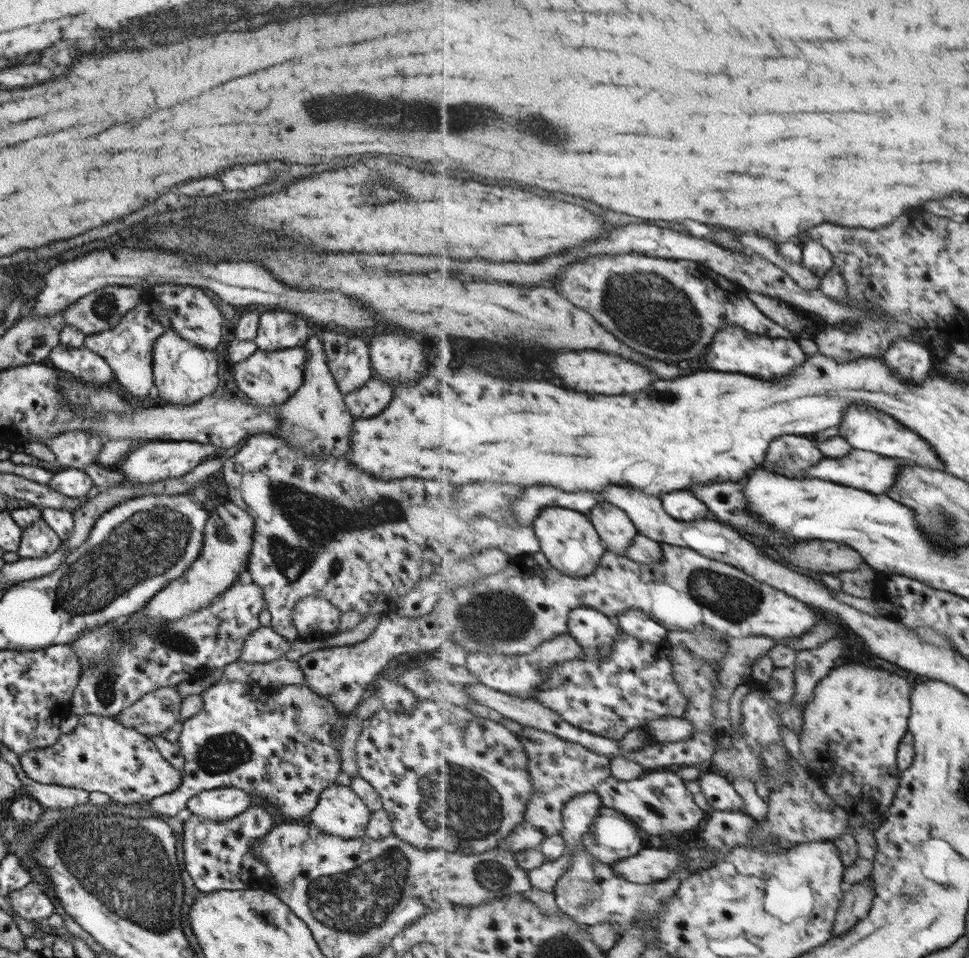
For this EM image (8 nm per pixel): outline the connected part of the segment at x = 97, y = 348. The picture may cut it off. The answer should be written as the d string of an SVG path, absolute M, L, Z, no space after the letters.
M139 301L109 330L102 330L84 336L82 346L94 352L109 365L113 378L130 396L147 396L153 386L151 351L156 338L171 326L164 306Z

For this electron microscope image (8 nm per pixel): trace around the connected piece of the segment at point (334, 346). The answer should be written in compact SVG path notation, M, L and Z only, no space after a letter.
M321 334L326 365L341 395L353 392L371 379L367 346L343 334Z

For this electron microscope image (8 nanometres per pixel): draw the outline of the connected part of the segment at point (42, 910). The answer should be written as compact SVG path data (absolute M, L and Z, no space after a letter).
M33 881L23 888L12 891L7 895L7 899L9 899L9 909L18 918L31 923L44 922L54 909L53 900Z

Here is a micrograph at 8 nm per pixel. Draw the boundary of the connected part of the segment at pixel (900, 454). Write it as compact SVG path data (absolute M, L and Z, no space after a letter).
M849 406L839 434L848 440L852 448L867 450L885 457L907 459L915 465L946 471L946 465L926 438L919 436L913 429L899 423L895 418L885 413L877 413L871 407Z

